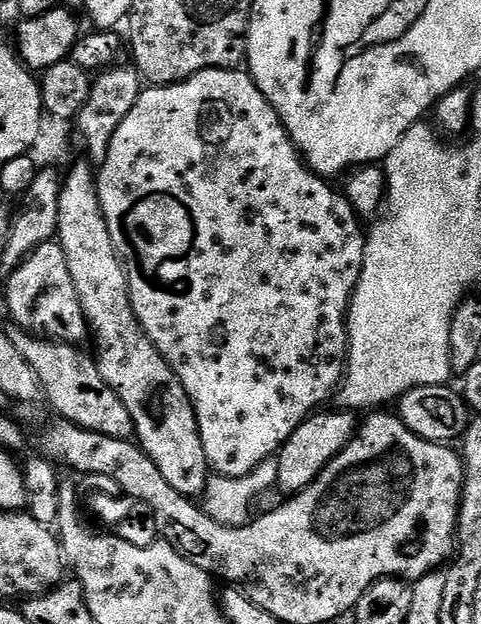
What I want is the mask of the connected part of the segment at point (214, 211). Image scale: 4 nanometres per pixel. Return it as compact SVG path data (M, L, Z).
M208 68L182 84L146 87L131 114L127 114L113 136L100 165L97 189L111 238L129 274L132 309L141 328L192 398L204 453L214 473L230 477L248 476L262 462L276 457L297 427L314 415L315 410L325 406L320 404L327 403L329 395L332 392L334 395L345 379L349 359L349 303L353 301L353 292L361 277L367 236L357 225L359 217L353 211L353 205L329 184L332 183L310 172L309 165L289 137L289 131L282 126L273 104L267 102L248 71L232 68Z

